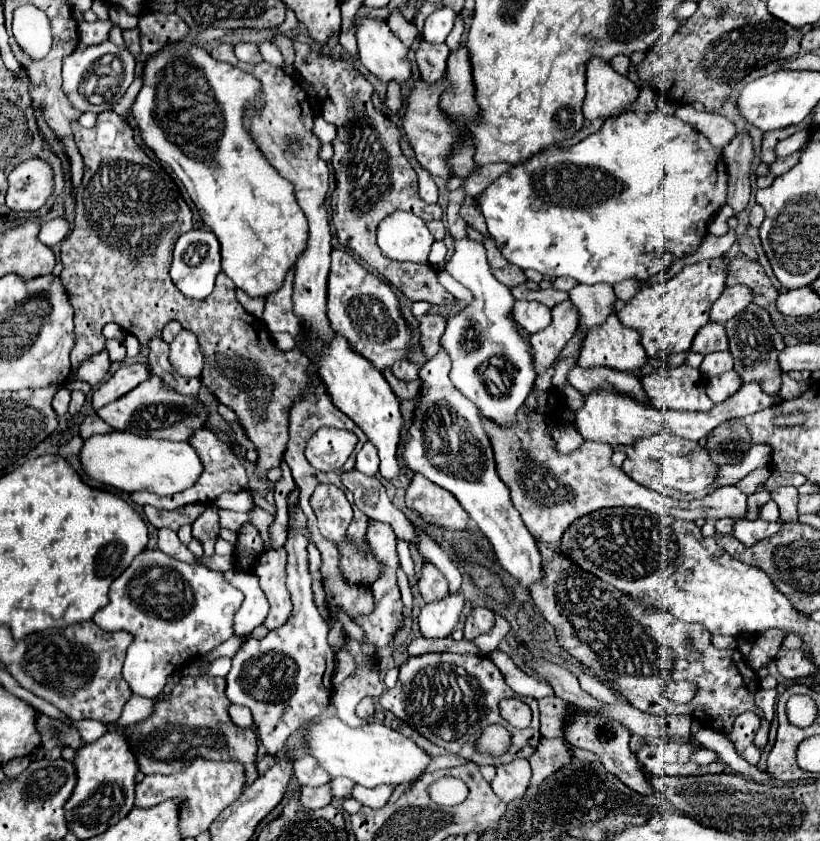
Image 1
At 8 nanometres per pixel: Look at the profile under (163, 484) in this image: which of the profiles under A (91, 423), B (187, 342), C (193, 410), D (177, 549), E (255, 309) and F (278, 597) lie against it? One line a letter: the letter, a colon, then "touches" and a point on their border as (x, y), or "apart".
A: touches (99, 433)
B: apart
C: touches (149, 436)
D: apart
E: apart
F: apart

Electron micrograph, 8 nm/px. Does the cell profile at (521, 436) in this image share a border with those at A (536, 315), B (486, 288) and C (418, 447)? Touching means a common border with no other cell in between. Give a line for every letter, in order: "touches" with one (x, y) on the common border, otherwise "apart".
A: apart
B: touches (500, 425)
C: touches (505, 484)

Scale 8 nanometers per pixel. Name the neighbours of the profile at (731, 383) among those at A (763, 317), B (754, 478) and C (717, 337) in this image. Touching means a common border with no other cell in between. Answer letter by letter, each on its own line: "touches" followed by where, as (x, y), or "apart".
A: touches (738, 374)
B: apart
C: apart

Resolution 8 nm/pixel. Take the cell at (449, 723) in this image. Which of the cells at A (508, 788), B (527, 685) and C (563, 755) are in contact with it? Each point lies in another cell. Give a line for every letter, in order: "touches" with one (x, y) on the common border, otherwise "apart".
A: touches (512, 760)
B: touches (507, 684)
C: touches (536, 749)

